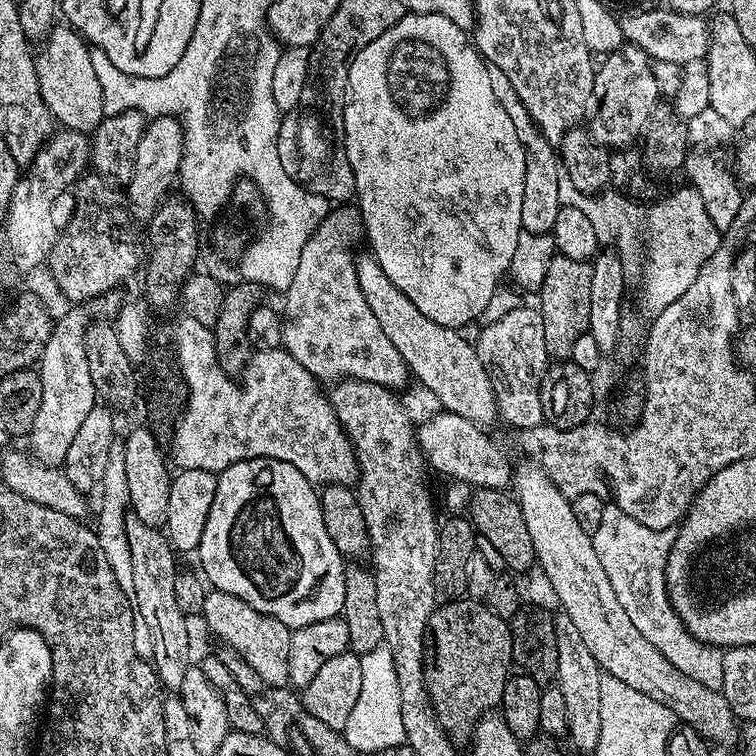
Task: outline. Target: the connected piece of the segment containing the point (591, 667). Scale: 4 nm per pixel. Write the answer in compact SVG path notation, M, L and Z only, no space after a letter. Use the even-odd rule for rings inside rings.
M563 614L556 616L556 645L558 646L558 670L554 682L562 690L562 699L565 702L567 739L572 739L572 744L578 751L595 753L598 734L602 734L600 664L594 662L594 654L590 654L586 642L582 642L578 630L574 630L574 622L570 622L570 618Z

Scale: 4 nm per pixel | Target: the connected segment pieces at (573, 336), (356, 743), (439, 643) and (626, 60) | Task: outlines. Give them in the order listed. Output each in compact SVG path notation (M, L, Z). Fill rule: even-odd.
M559 254L552 257L546 266L546 278L538 290L538 307L544 323L546 354L549 361L559 362L569 359L574 350L574 342L586 335L590 322L590 274L591 263L575 260Z
M387 646L370 650L360 657L362 662L362 690L358 702L350 713L342 735L354 750L362 754L378 754L382 750L397 748L405 743L406 726L402 726L402 702L398 691L398 674L394 674L394 654Z
M461 598L441 603L432 609L428 619L424 658L426 686L430 702L434 706L434 714L438 714L438 722L442 722L442 730L446 730L453 744L467 745L481 716L499 709L502 690L510 675L508 664L510 668L512 663L512 628L509 621L498 618L498 614L491 612L487 603L476 598Z
M627 42L607 53L599 61L592 87L590 115L586 120L594 142L609 150L628 150L641 139L654 106L661 99L658 82L654 82L653 61L638 46Z

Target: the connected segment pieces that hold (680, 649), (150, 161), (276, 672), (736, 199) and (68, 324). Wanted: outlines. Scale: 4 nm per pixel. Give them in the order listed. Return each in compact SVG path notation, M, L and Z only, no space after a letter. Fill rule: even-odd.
M598 558L598 562L602 562L606 578L610 578L610 586L614 586L614 594L618 594L618 602L622 602L626 614L630 614L630 622L634 622L638 634L652 643L682 674L702 684L719 685L723 655L713 644L704 644L684 629L682 618L678 618L668 597L662 566L634 566L620 558Z
M157 116L145 127L142 138L138 142L138 154L134 154L134 174L126 184L126 199L128 207L132 209L132 215L137 221L147 222L152 215L159 210L160 205L169 199L168 192L177 183L180 167L182 166L182 154L184 153L184 125L174 116Z
M215 590L209 591L202 620L208 623L208 628L221 640L221 645L233 648L272 688L283 688L290 678L290 638L293 629L288 628L278 618L270 618L254 606L242 602L242 598L234 598L234 594L226 594Z
M708 107L702 110L701 114L696 114L694 118L688 120L688 141L690 149L688 156L684 160L682 169L686 174L685 181L691 185L704 201L704 206L710 219L721 232L728 231L737 218L738 210L741 209L741 202L744 194L739 183L733 178L731 171L718 160L718 151L732 136L734 136L734 126L724 118L719 117L718 112Z
M72 306L64 317L57 319L52 333L38 361L42 382L42 406L38 406L38 418L34 418L32 431L26 437L31 455L42 464L63 465L66 450L74 443L86 414L98 403L98 390L94 378L90 378L90 362L86 356L84 335L90 323L87 307Z

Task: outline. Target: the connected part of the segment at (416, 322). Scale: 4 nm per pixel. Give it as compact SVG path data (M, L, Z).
M357 255L356 273L362 298L366 298L366 306L370 306L374 318L378 318L382 334L394 342L409 373L439 399L443 411L456 412L481 426L497 423L494 390L490 386L486 366L482 366L482 358L478 358L475 343L460 336L464 334L457 329L442 326L434 322L434 318L426 318L426 314L422 314L422 310L418 310L418 306L414 306L414 302L410 302L410 298L406 298L406 294L402 294L402 290L398 290L390 278L386 278L386 270L378 266L375 256Z

